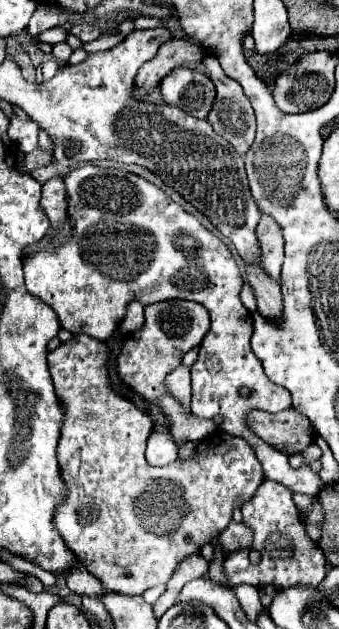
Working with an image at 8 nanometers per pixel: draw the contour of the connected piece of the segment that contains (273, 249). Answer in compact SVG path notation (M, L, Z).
M263 214L261 222L257 224L257 240L261 246L261 260L263 260L263 270L267 272L269 278L279 280L281 274L281 264L283 264L283 236L281 236L281 228L277 226L277 222Z

